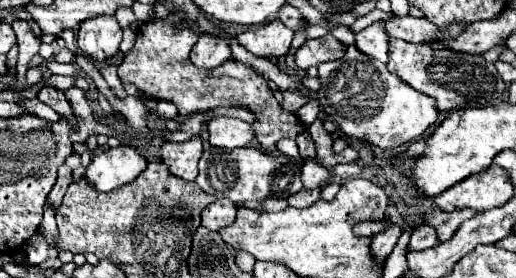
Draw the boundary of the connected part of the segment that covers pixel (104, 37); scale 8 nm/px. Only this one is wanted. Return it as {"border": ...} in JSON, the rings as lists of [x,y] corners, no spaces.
{"border":[[[97,16],[81,22],[77,32],[79,52],[91,60],[103,62],[119,52],[121,26],[115,16]]]}

